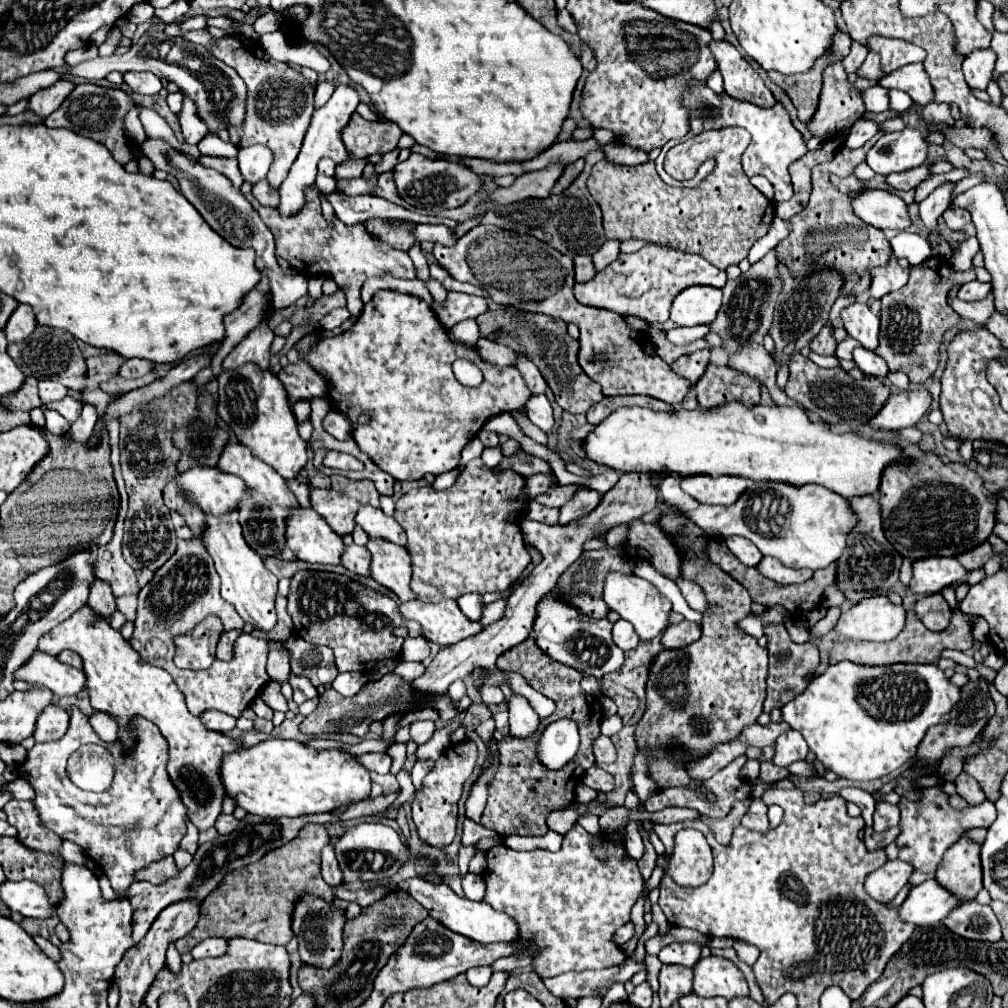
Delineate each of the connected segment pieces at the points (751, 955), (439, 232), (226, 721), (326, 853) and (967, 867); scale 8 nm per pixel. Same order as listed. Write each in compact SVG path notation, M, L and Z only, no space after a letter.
M734 941L732 947L738 953L738 959L744 961L744 963L748 963L748 965L754 965L756 959L758 959L758 955L760 955L760 949L756 945L746 943L746 941Z
M430 223L414 225L412 233L414 233L414 239L418 243L422 243L422 241L438 241L442 245L454 245L454 241L456 241L452 229L446 227L446 225L430 225Z
M206 711L206 713L200 717L200 721L202 721L206 727L210 727L210 729L214 729L214 731L220 731L220 733L228 733L228 731L232 731L234 725L236 725L236 719L234 719L234 717L226 715L226 713L220 713L220 711Z
M326 845L322 849L322 865L320 865L320 869L322 869L322 877L324 877L324 881L328 885L334 887L334 885L344 883L344 875L342 875L342 871L338 867L338 861L334 859L334 849L330 845Z
M960 837L946 853L936 871L936 881L948 891L958 893L958 899L972 901L982 889L980 845L968 837Z

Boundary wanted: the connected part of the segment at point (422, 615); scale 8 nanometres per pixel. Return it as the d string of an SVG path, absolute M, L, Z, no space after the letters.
M450 599L440 601L436 605L428 605L422 601L402 603L400 613L406 619L418 621L422 625L422 635L440 647L454 645L484 629L482 625L476 625L474 621L466 619L458 603Z

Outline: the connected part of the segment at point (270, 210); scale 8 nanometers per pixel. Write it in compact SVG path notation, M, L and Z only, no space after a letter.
M316 185L308 187L304 191L304 197L306 197L306 201L304 201L302 209L284 217L282 213L278 213L276 207L264 207L254 199L252 193L248 193L248 201L254 205L254 209L260 213L262 221L274 233L276 257L286 259L296 273L302 273L306 277L310 277L310 271L312 271L314 277L328 275L330 279L334 279L336 285L340 289L344 289L344 293L346 293L348 311L352 313L352 317L359 317L363 309L364 303L361 299L360 289L368 277L384 275L388 271L394 273L396 277L404 277L404 279L416 277L416 269L414 269L408 253L398 251L398 249L390 247L386 241L370 235L366 231L364 223L346 225L338 217L334 217L332 221L324 219Z

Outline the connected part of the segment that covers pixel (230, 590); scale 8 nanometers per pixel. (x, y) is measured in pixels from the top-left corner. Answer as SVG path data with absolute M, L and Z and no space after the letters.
M232 511L230 515L212 517L208 515L204 521L204 531L200 535L206 551L214 559L214 567L222 579L222 597L236 607L240 617L246 623L252 623L260 631L274 629L276 623L276 585L278 579L264 567L262 557L250 549L242 537L242 527L238 523L238 511Z

